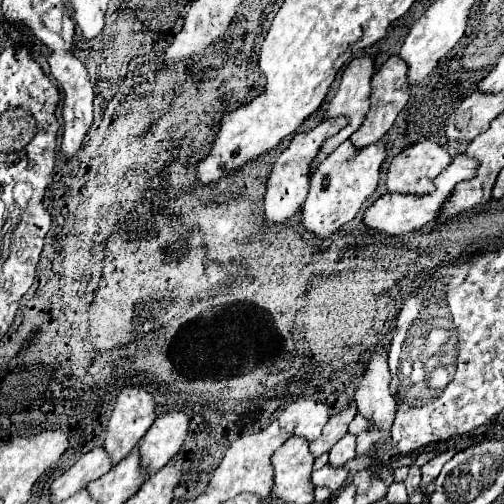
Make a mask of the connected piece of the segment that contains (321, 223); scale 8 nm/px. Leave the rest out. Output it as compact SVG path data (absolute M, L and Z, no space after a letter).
M344 141L332 151L312 173L310 193L302 205L302 223L318 237L326 239L344 223L352 221L364 201L374 193L380 179L380 165L386 157L386 145L382 141L356 149L350 141Z

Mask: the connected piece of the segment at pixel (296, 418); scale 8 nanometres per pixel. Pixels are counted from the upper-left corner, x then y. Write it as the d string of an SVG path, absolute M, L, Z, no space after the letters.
M300 397L286 407L286 411L278 417L278 421L282 423L282 427L286 423L298 423L294 429L294 435L314 441L318 439L322 427L330 419L328 409L330 407L324 401L318 401L312 397Z

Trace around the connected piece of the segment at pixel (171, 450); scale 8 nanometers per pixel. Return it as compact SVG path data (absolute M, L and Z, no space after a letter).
M168 411L156 417L152 427L140 439L140 457L146 471L162 469L182 447L190 429L190 415L184 411Z

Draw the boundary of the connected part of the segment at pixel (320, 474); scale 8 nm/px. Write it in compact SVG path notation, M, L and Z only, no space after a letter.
M330 463L328 465L324 465L322 469L318 469L318 471L314 471L312 473L312 483L316 485L316 487L330 487L332 491L338 491L342 485L344 485L344 481L346 481L346 477L348 477L348 471L344 469L344 467L332 467Z

